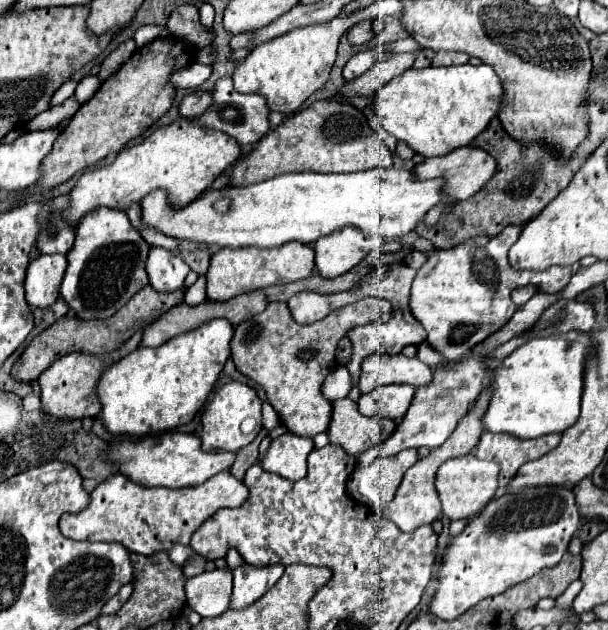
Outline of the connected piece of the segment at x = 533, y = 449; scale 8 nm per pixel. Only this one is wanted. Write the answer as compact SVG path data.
M482 434L474 456L480 460L494 460L500 464L498 488L491 500L505 494L508 480L518 468L534 458L540 458L560 444L562 434L546 434L544 438L512 438L512 434Z

